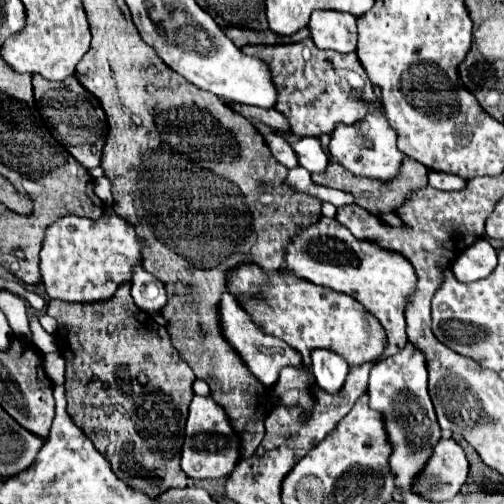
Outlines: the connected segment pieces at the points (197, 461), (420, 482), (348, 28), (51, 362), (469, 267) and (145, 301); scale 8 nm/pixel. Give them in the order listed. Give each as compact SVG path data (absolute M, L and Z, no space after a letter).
M194 396L186 422L186 440L182 446L182 470L190 478L222 478L228 476L238 462L238 436L232 430L224 410L208 396Z
M440 440L430 456L426 468L418 476L414 488L432 502L450 500L466 482L468 460L456 440Z
M316 10L308 22L310 38L318 48L328 48L336 52L354 52L356 50L356 16L348 12L334 10Z
M58 352L44 356L44 370L54 384L64 384L64 358Z
M478 238L452 262L452 272L460 282L486 278L496 268L496 250L486 238Z
M142 263L137 264L133 269L131 294L135 304L148 312L158 314L160 308L166 304L166 290L160 280L156 280L152 274L144 270Z

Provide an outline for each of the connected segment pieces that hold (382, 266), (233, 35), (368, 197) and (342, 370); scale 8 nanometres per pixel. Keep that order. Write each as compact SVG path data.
M320 218L316 224L296 236L294 244L288 248L284 268L304 280L360 300L360 304L372 312L386 330L388 346L382 358L400 352L400 348L404 348L408 342L404 306L408 306L408 296L412 296L416 290L416 272L408 258L400 256L400 252L382 248L372 240L360 240L336 220Z
M226 28L224 32L238 48L244 48L248 44L278 44L280 42L280 38L270 30L254 32L254 30L242 30L242 28Z
M404 158L404 164L402 164L402 172L396 180L388 182L388 184L380 184L376 180L368 180L368 178L358 178L358 176L352 176L346 168L342 168L338 162L330 162L328 164L328 170L324 174L312 174L312 180L316 184L322 184L322 186L330 186L330 188L338 188L338 190L344 190L344 192L350 192L354 196L354 202L358 206L362 206L364 210L368 210L370 214L376 214L380 216L382 212L396 212L400 206L404 206L404 200L408 200L408 196L420 188L426 188L428 184L428 168L424 168L424 164L420 164L418 160L412 160L412 158Z
M318 348L312 350L312 372L324 392L336 394L348 376L348 364L344 364L344 358L336 356L336 352Z

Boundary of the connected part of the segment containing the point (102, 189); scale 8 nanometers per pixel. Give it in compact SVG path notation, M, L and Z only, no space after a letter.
M102 176L102 178L96 180L96 194L98 194L108 206L112 206L112 190L110 190L110 180L108 180L106 176Z

